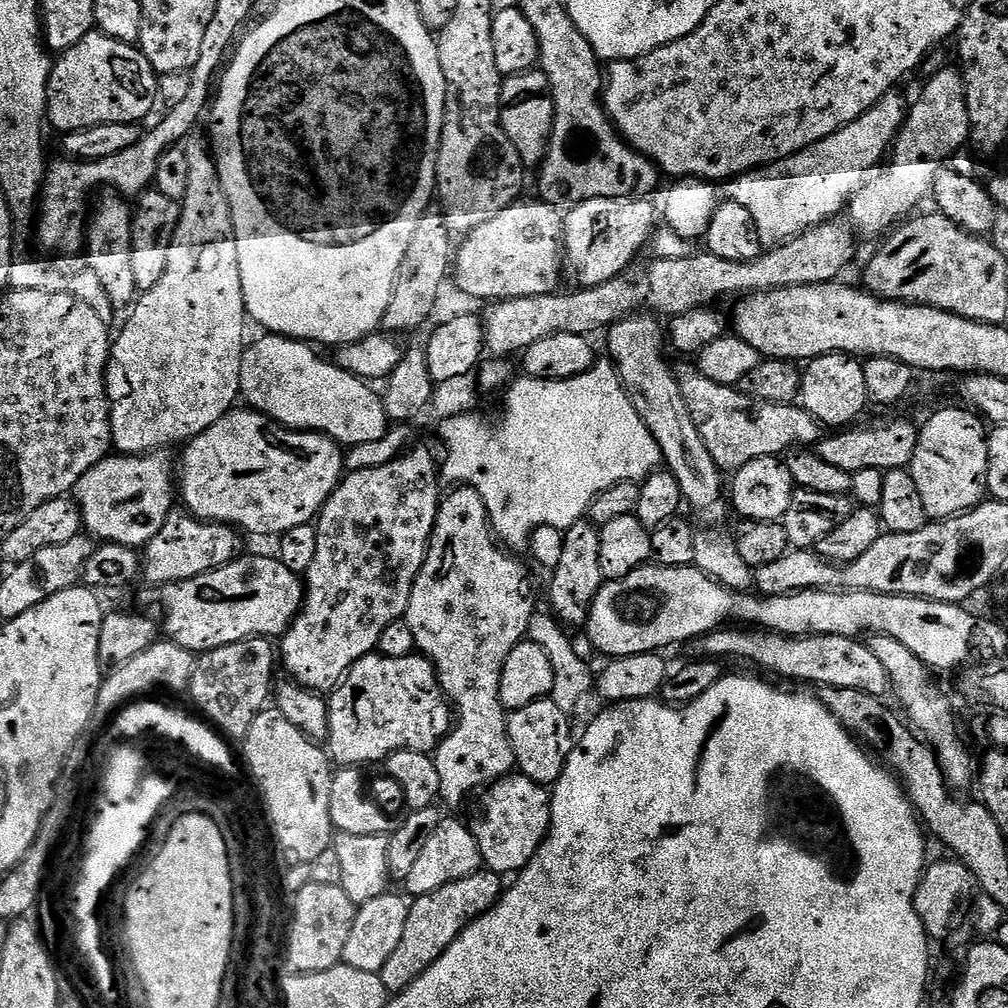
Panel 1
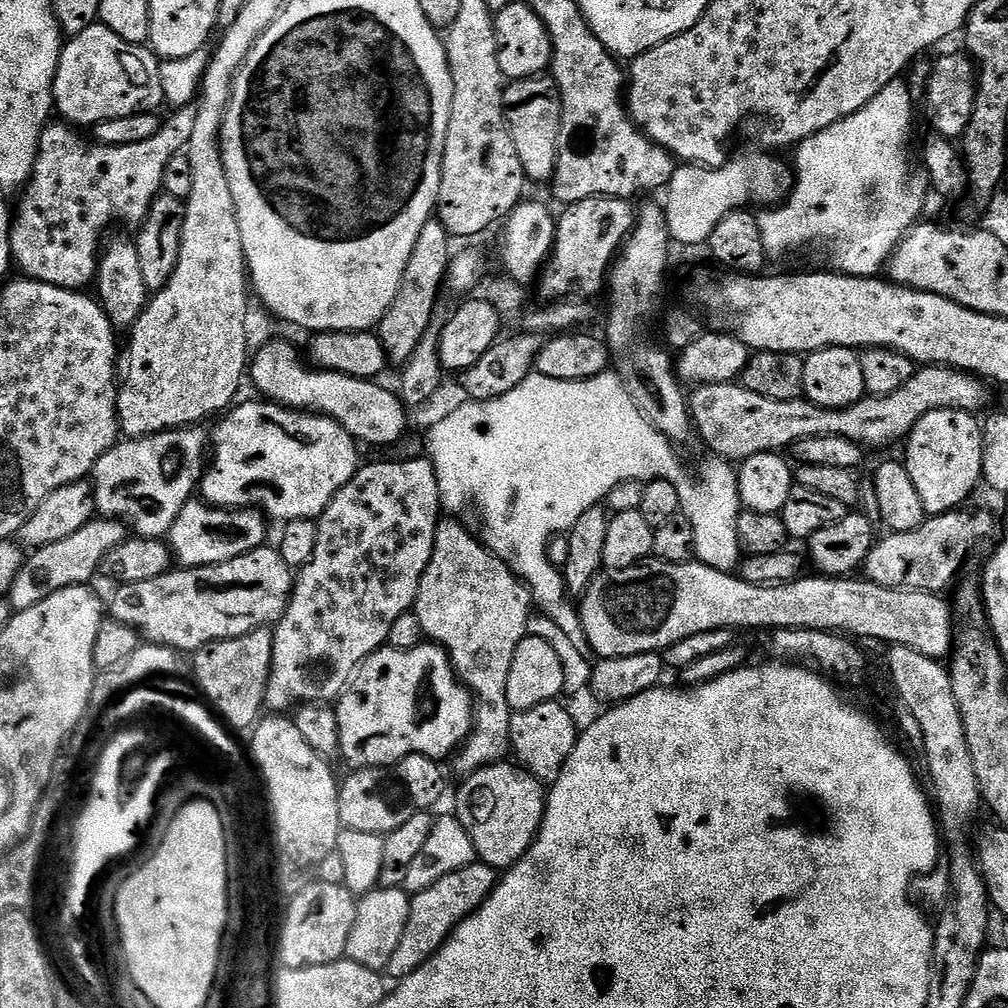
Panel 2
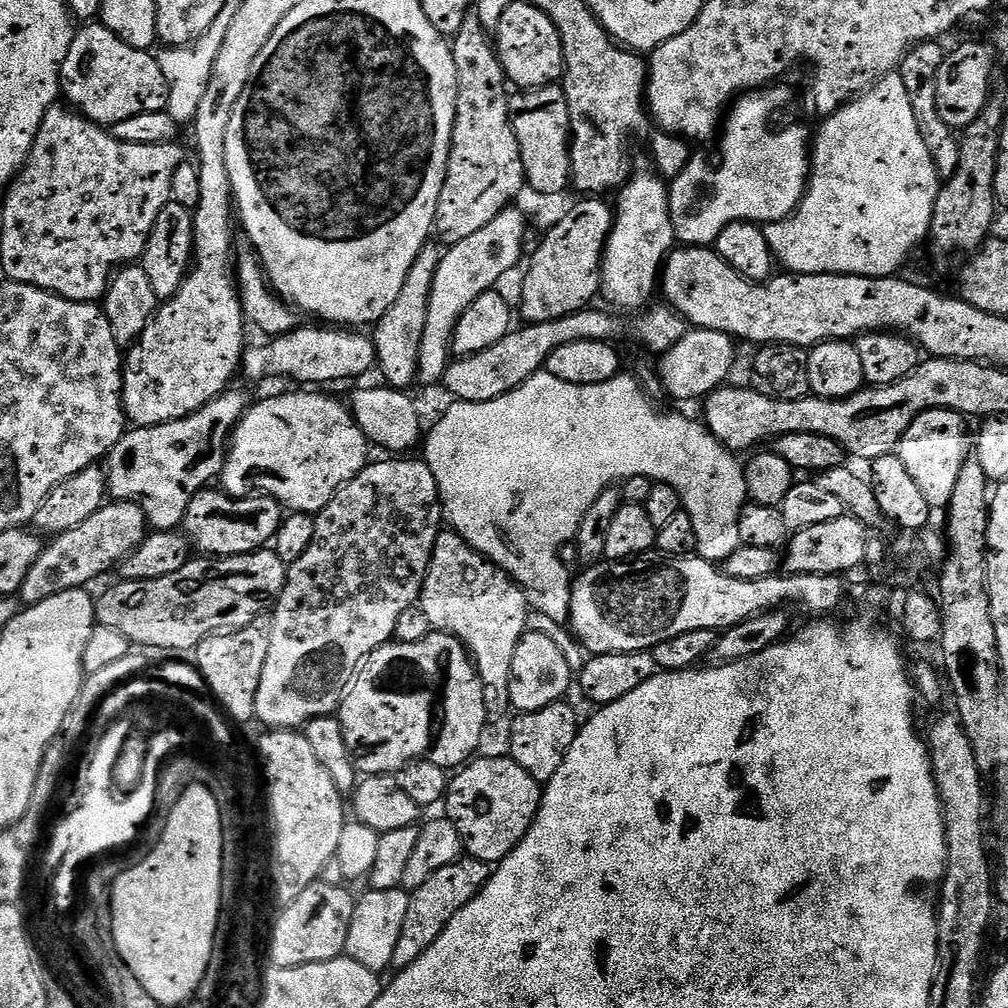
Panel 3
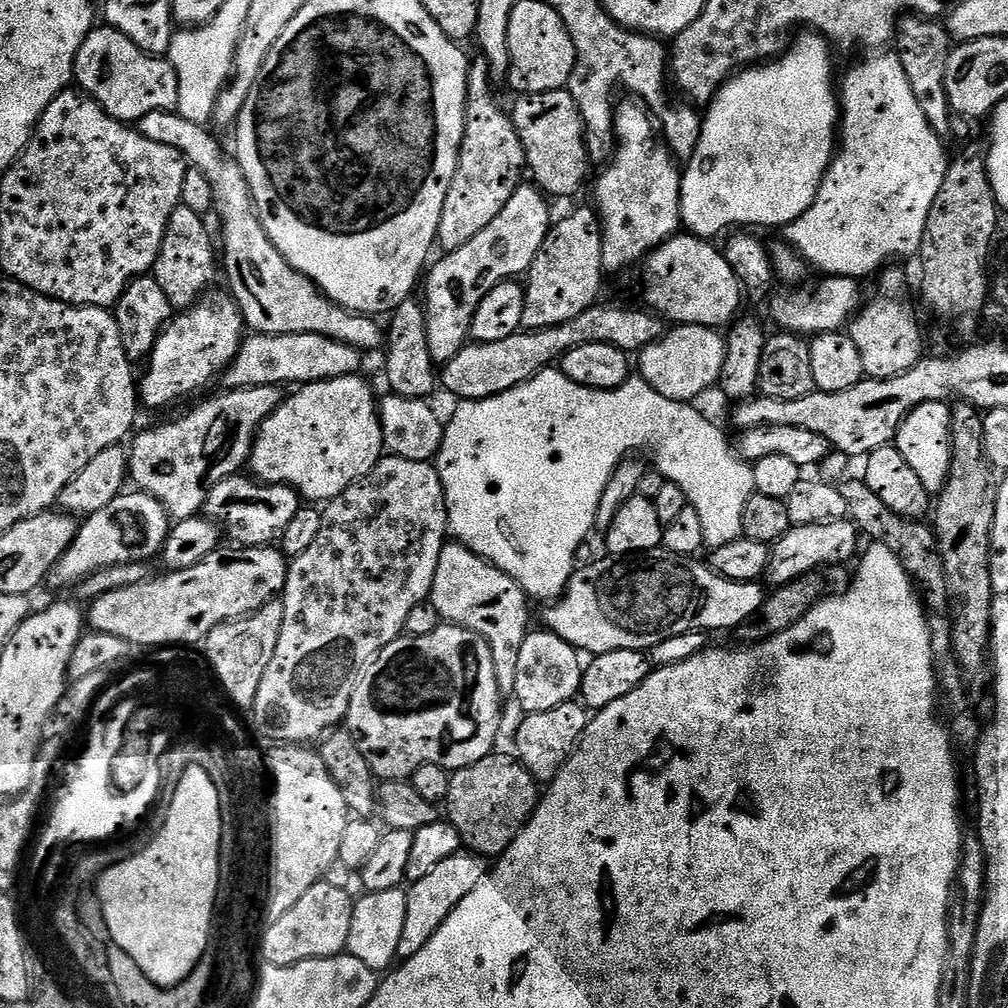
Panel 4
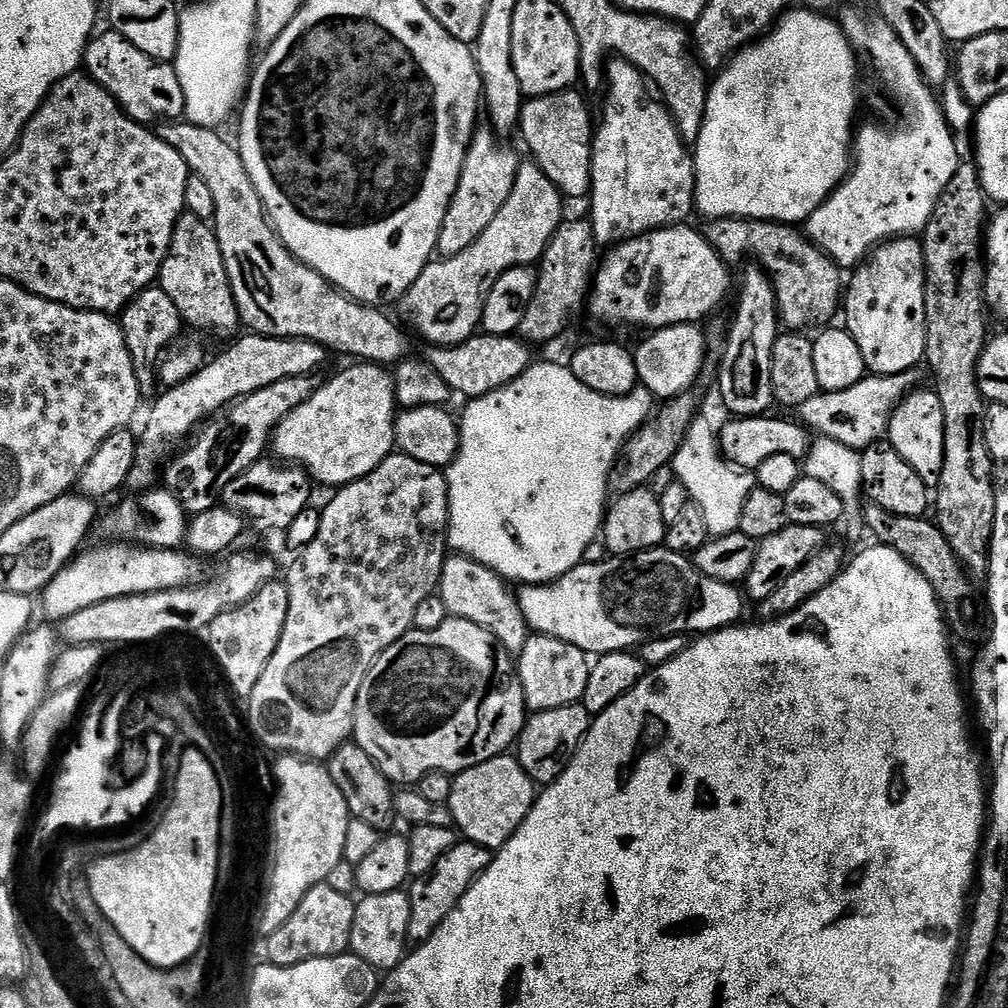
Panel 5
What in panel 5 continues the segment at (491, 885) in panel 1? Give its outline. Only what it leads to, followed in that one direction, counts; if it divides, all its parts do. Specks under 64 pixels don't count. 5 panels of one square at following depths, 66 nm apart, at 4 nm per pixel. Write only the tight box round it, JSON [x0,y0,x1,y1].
[407,839,494,946]

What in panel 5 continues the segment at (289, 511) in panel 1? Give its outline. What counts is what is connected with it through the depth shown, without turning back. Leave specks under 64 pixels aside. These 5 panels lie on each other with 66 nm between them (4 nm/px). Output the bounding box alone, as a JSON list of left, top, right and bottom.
[270,362,396,490]

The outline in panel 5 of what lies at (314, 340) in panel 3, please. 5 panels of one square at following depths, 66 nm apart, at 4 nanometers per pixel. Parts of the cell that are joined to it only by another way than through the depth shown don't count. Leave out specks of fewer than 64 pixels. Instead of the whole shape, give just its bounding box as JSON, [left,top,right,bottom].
[128,335,330,489]

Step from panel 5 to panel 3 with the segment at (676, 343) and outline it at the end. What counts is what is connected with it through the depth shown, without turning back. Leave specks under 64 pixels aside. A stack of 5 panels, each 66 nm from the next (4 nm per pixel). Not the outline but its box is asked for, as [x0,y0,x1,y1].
[658,328,736,400]

